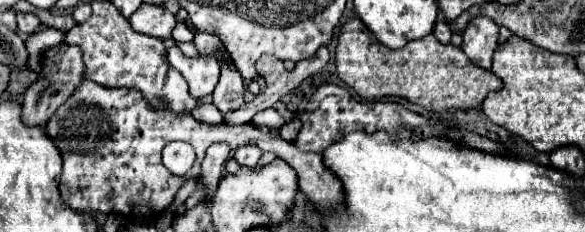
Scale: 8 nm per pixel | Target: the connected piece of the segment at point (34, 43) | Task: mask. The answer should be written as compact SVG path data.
M41 29L41 31L33 33L33 35L25 41L25 43L27 43L27 51L29 51L29 55L39 55L39 53L47 51L51 43L59 45L59 43L63 41L63 37L65 37L65 33L61 33L61 31L57 31L57 29Z

